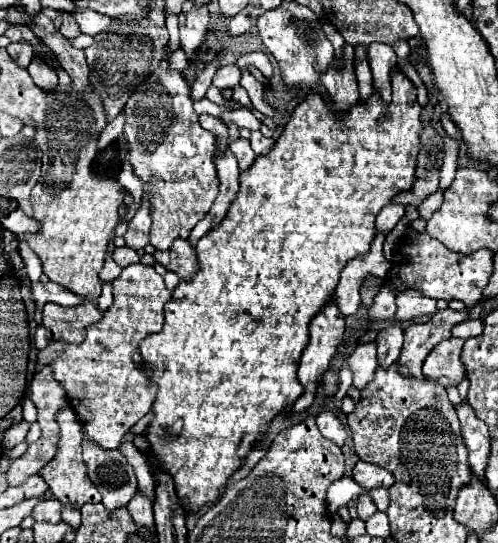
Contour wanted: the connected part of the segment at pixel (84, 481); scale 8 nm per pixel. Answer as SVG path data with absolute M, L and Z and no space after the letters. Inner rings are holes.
M63 408L63 412L59 412L59 426L61 426L61 440L59 440L59 452L55 454L55 458L39 470L39 474L45 478L45 482L49 484L49 488L53 490L53 496L61 500L61 504L75 504L81 506L83 502L101 502L99 490L95 488L95 484L89 480L87 476L87 468L81 460L81 424L79 418L75 416L73 408Z

